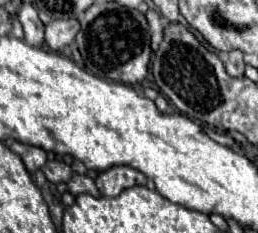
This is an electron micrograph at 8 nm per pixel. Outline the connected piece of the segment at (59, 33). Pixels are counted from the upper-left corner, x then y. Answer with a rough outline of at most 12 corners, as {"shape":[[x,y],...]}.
{"shape":[[52,20],[46,44],[58,52],[78,34],[78,20]]}

